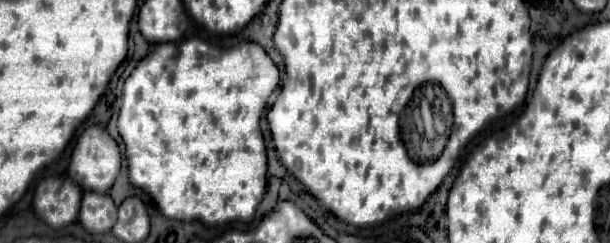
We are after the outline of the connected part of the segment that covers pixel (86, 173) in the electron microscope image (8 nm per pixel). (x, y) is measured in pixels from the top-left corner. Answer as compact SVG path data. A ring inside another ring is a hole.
M91 124L87 126L73 152L71 152L71 162L69 162L69 176L83 188L83 190L93 190L93 192L107 192L115 178L119 176L119 170L121 170L121 150L119 150L119 144L109 136L107 128L105 126L99 126L99 124Z

